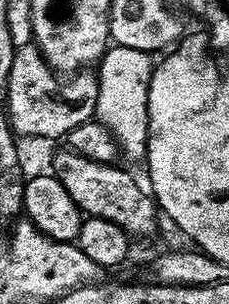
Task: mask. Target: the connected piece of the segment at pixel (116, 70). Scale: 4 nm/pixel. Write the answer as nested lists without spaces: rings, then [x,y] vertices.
[[[110,46],[96,69],[99,98],[97,99],[96,119],[106,124],[117,140],[120,151],[133,160],[144,161],[149,143],[149,83],[155,67],[150,53],[127,46]]]

